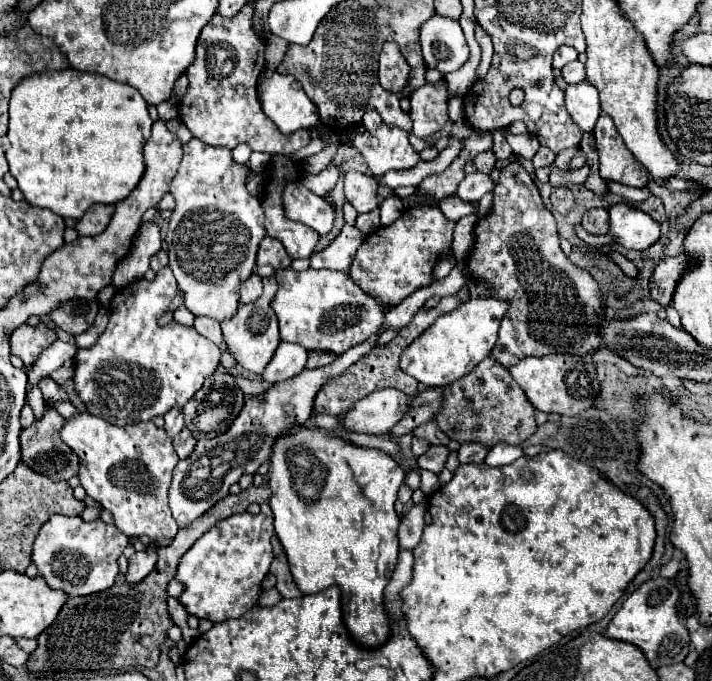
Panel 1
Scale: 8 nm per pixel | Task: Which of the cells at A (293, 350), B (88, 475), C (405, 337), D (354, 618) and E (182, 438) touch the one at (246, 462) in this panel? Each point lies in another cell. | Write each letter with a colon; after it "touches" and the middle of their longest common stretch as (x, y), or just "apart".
A: touches (291, 377)
B: touches (168, 494)
C: touches (336, 374)
D: touches (282, 435)
E: touches (191, 451)

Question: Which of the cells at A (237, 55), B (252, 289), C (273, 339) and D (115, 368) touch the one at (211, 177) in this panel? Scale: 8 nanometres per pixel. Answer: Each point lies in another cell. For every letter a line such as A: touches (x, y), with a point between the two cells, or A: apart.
A: touches (212, 144)
B: touches (241, 285)
C: touches (232, 316)
D: touches (173, 276)

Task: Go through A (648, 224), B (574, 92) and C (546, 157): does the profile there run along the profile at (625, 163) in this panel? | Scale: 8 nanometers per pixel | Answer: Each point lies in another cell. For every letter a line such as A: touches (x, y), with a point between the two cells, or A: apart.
A: apart
B: touches (595, 121)
C: apart

